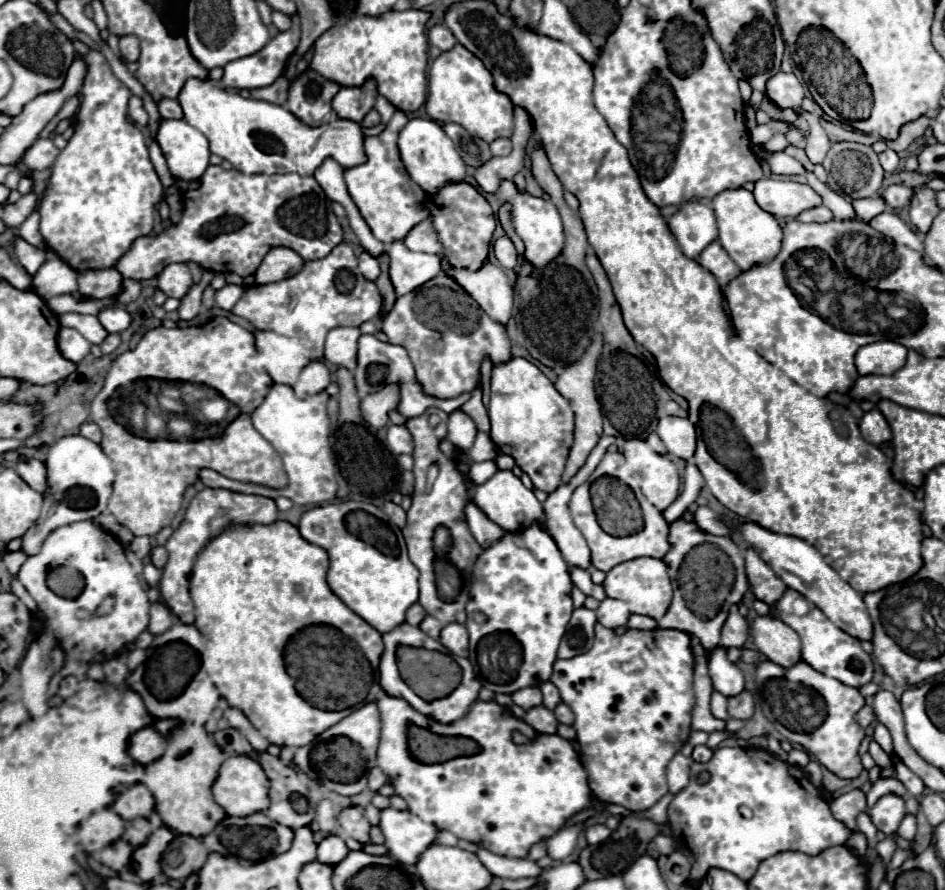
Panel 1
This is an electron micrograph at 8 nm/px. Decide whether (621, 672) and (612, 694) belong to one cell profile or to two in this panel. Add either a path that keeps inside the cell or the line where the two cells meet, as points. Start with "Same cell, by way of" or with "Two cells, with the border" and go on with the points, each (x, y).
Same cell, by way of (607, 683)

